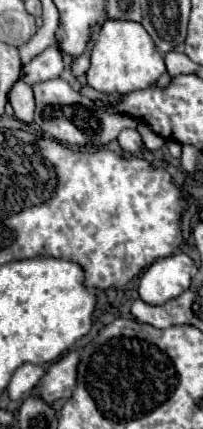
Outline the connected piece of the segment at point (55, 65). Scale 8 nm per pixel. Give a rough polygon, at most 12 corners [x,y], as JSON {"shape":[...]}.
{"shape":[[59,47],[23,65],[23,81],[43,83],[63,71]]}

